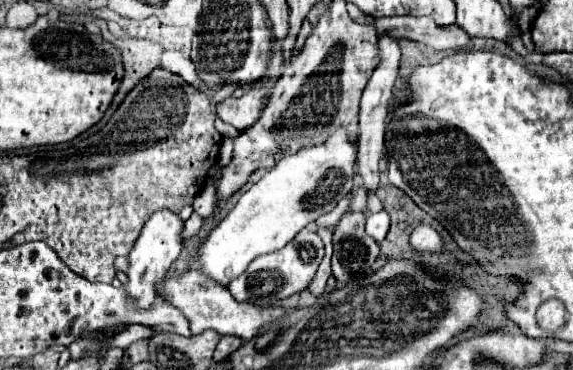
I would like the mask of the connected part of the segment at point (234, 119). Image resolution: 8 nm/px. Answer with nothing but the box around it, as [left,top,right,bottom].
[217,86,271,132]

